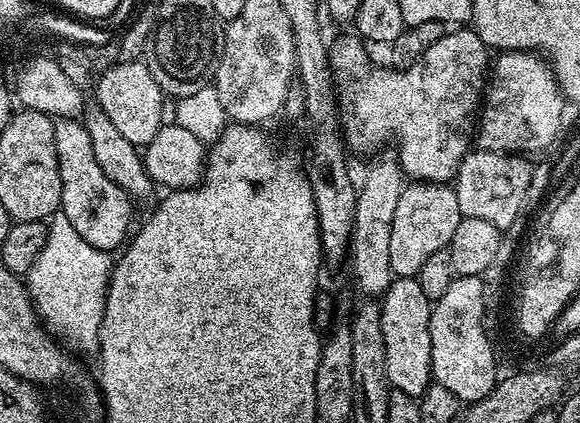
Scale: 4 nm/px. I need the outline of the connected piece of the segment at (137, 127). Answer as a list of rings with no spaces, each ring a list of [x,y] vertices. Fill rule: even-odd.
[[[117,60],[114,63],[114,66],[109,66],[102,72],[101,79],[97,82],[96,105],[100,106],[107,120],[114,122],[115,129],[128,142],[139,148],[147,147],[163,125],[161,120],[163,92],[143,61]]]

